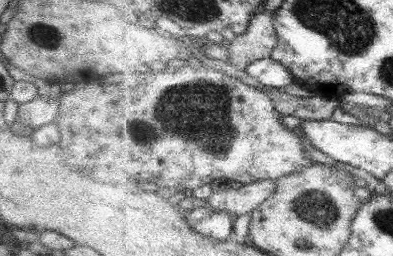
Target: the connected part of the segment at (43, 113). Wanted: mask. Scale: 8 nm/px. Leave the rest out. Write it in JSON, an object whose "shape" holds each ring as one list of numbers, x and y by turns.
{"shape":[[38,94,36,98,18,105,16,117,18,117,18,123,22,122,22,126,26,124,35,129,40,128,42,124,52,122,56,112,58,112,58,96,46,98]]}

